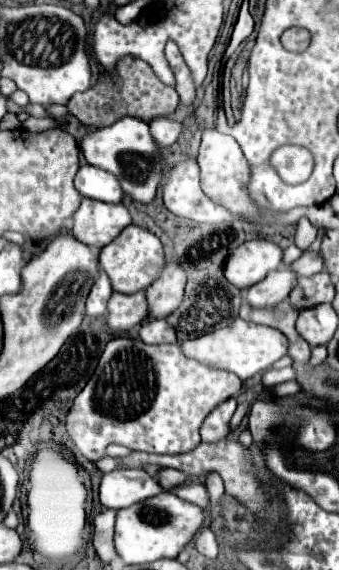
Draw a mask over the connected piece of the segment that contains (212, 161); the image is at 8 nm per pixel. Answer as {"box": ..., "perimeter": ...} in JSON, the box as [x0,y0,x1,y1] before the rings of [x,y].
{"box":[197,127,259,217],"perimeter":[[[205,127],[197,161],[201,167],[201,187],[213,201],[221,203],[223,207],[227,207],[233,213],[243,213],[243,215],[253,215],[253,217],[255,217],[255,213],[259,213],[257,205],[247,197],[249,165],[233,137]]]}

